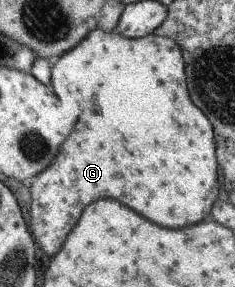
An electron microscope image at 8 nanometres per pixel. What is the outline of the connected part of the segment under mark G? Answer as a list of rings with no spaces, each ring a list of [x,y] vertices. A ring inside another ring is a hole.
[[[93,28],[85,36],[85,39],[81,40],[73,49],[51,62],[51,85],[53,85],[57,97],[61,97],[61,101],[65,101],[65,103],[73,103],[73,105],[77,103],[79,109],[81,109],[81,105],[87,103],[87,107],[91,107],[91,117],[95,119],[93,125],[97,125],[97,129],[91,129],[91,127],[83,127],[81,129],[81,125],[75,127],[75,131],[61,145],[59,155],[55,157],[55,161],[45,171],[36,175],[35,181],[30,187],[32,203],[31,219],[28,224],[34,240],[37,245],[41,245],[41,249],[45,254],[54,256],[61,249],[69,232],[75,227],[75,223],[79,221],[79,215],[83,213],[83,207],[87,207],[91,203],[91,199],[97,199],[97,197],[113,197],[113,199],[121,201],[123,205],[131,207],[133,211],[137,211],[139,215],[143,215],[145,219],[153,221],[153,223],[157,223],[161,227],[169,227],[169,229],[181,229],[185,225],[195,225],[195,223],[203,221],[209,215],[209,211],[213,207],[213,201],[219,197],[219,183],[217,183],[219,165],[217,165],[217,154],[215,153],[215,149],[217,149],[215,147],[215,135],[213,135],[213,127],[207,121],[207,117],[189,99],[181,55],[182,51],[177,42],[174,42],[171,38],[158,36],[155,33],[142,38],[131,39],[115,30],[106,32],[101,28]]]

